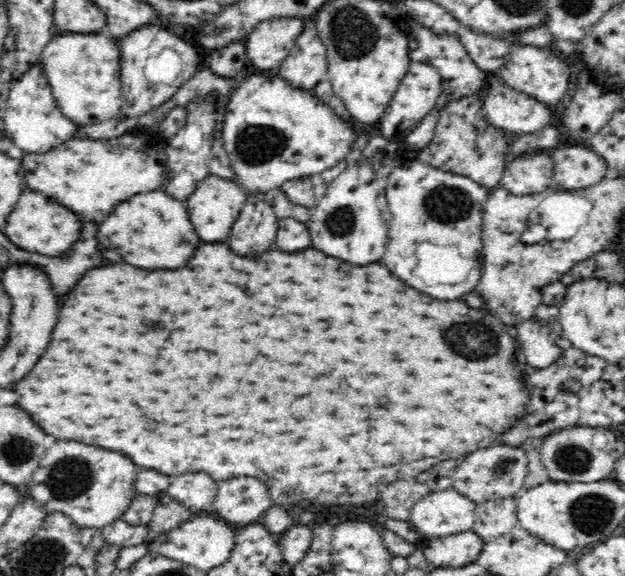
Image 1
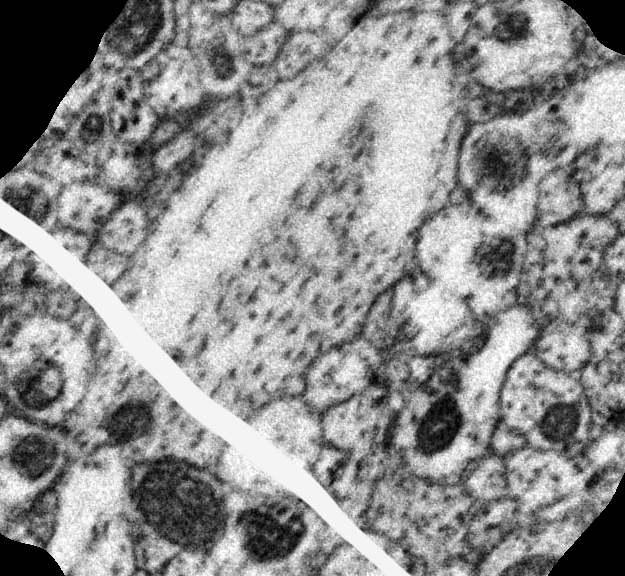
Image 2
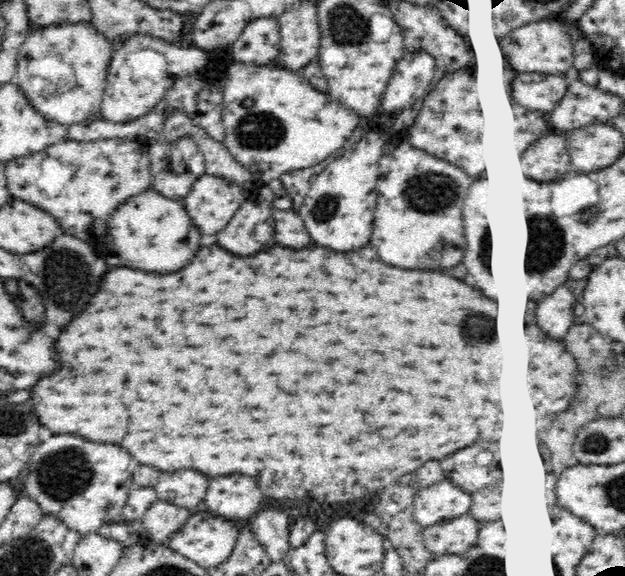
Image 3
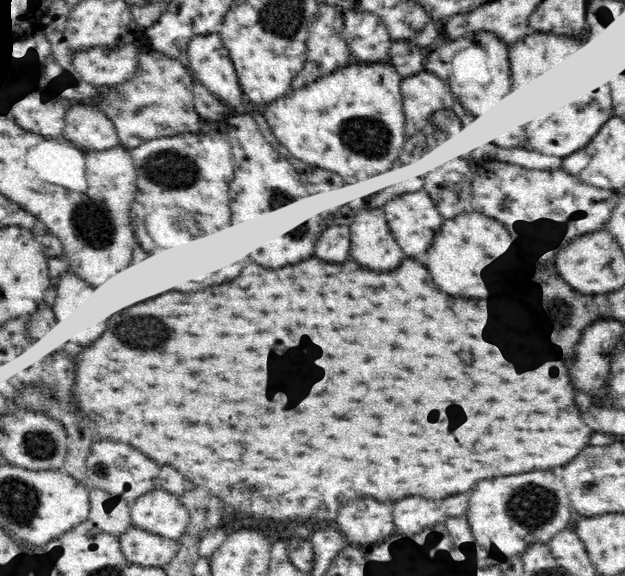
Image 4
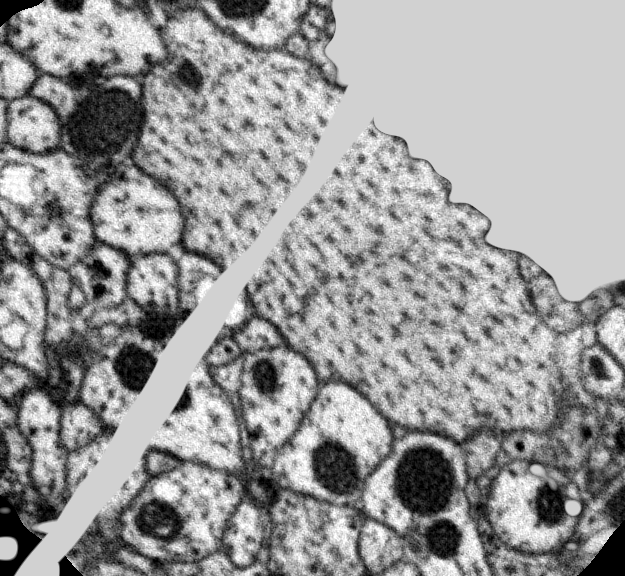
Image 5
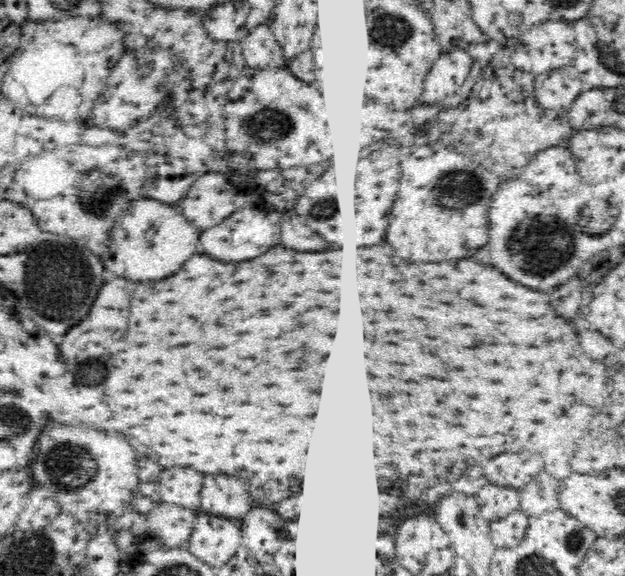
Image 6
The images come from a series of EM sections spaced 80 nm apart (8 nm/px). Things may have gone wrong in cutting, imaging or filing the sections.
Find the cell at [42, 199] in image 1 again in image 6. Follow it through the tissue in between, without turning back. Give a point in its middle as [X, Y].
[4, 227]

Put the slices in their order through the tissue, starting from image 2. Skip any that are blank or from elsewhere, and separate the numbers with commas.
2, 6, 5, 3, 4, 1

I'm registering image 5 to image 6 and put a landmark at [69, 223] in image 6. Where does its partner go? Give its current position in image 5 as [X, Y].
[69, 169]

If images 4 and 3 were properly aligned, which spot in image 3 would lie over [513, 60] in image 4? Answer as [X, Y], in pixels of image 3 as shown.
[102, 55]

